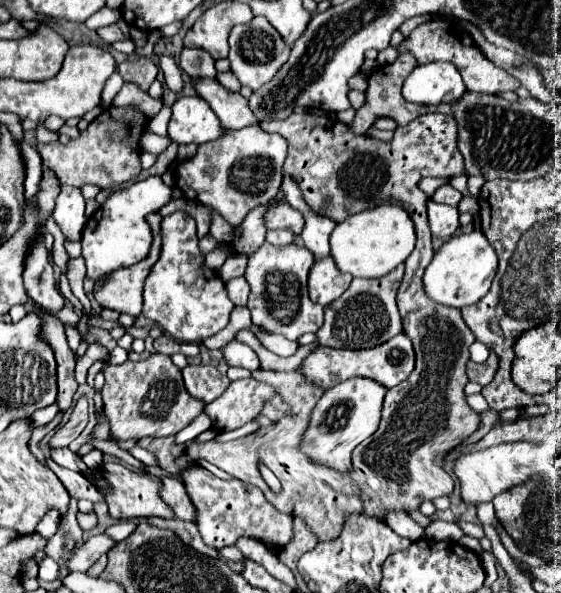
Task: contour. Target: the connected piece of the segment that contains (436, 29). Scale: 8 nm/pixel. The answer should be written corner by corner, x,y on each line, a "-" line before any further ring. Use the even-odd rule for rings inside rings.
429,20
419,24
405,42
401,42
403,50
409,50
419,64
427,64
427,62
435,62
435,60
445,60
445,62
453,62
469,92
479,92
479,94
499,94
499,92
507,92
507,90
517,90
519,88
519,80
515,80
513,76
509,76
505,70
497,68
491,60
485,58
485,54
475,46
475,42
471,40
471,36
453,22
445,22
445,20

